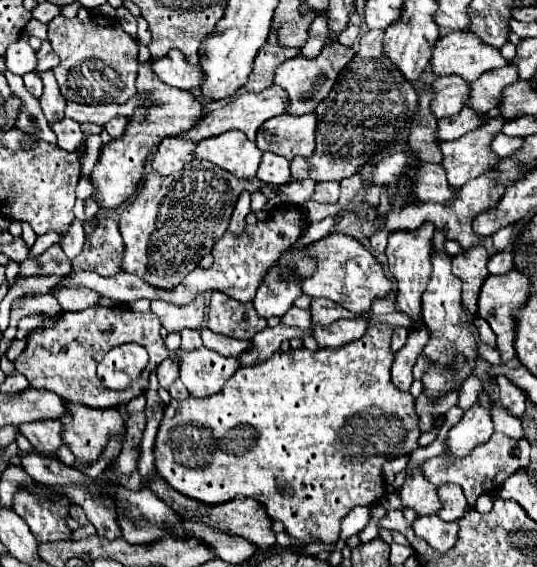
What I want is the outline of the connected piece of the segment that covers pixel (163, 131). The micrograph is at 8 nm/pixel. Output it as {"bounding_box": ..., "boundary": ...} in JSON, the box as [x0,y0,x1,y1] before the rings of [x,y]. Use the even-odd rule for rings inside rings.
{"bounding_box":[90,60,204,210],"boundary":[[[146,60],[140,64],[136,86],[138,86],[138,92],[152,94],[154,106],[150,106],[148,110],[144,110],[144,108],[138,110],[130,118],[130,124],[128,124],[124,136],[118,140],[110,140],[110,144],[106,144],[102,148],[100,160],[96,162],[96,166],[90,174],[90,182],[94,186],[92,198],[98,202],[98,206],[102,210],[118,208],[124,200],[128,200],[136,192],[138,182],[142,178],[142,168],[146,166],[148,156],[156,152],[156,146],[164,138],[172,138],[172,136],[192,130],[192,126],[196,122],[200,122],[200,118],[204,116],[204,106],[194,98],[194,94],[166,86],[160,82],[160,78],[156,78],[156,74],[152,74],[152,60]]]}

